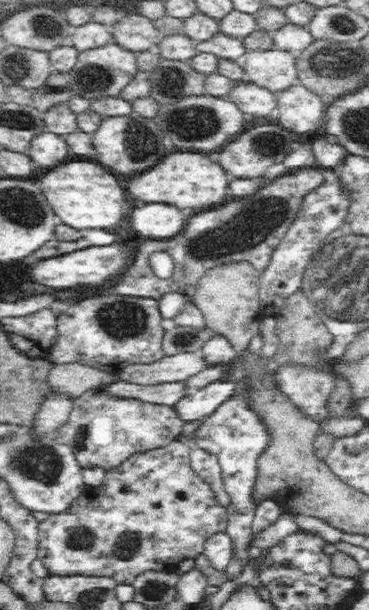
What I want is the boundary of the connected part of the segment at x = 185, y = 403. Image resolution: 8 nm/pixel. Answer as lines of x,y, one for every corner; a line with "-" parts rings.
214,381
194,392
186,392
173,404
176,415
185,423
194,423
210,416
234,390
232,381

